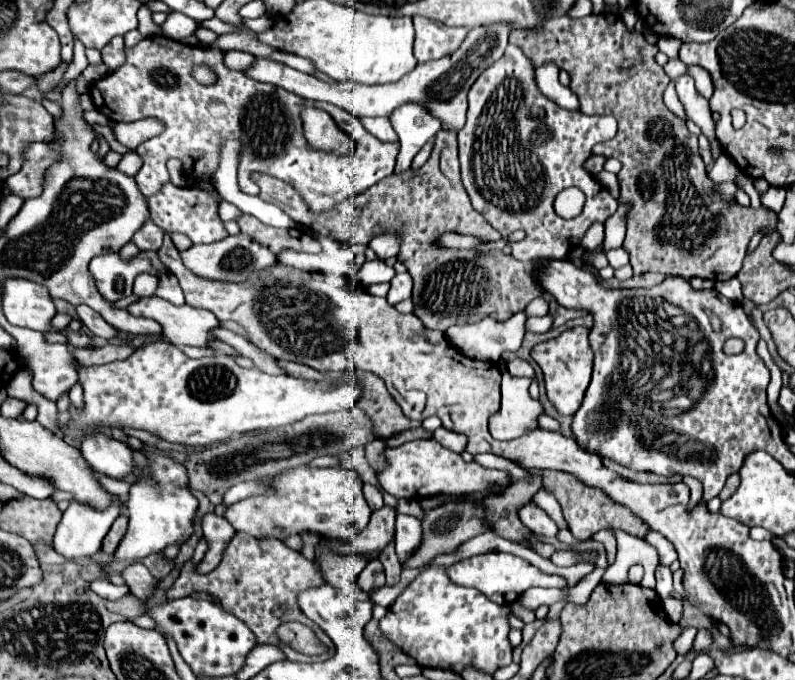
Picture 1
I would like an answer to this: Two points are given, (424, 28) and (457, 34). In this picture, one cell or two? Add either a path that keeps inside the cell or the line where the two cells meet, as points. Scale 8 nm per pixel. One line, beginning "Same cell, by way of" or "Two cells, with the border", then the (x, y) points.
Same cell, by way of (440, 36)

